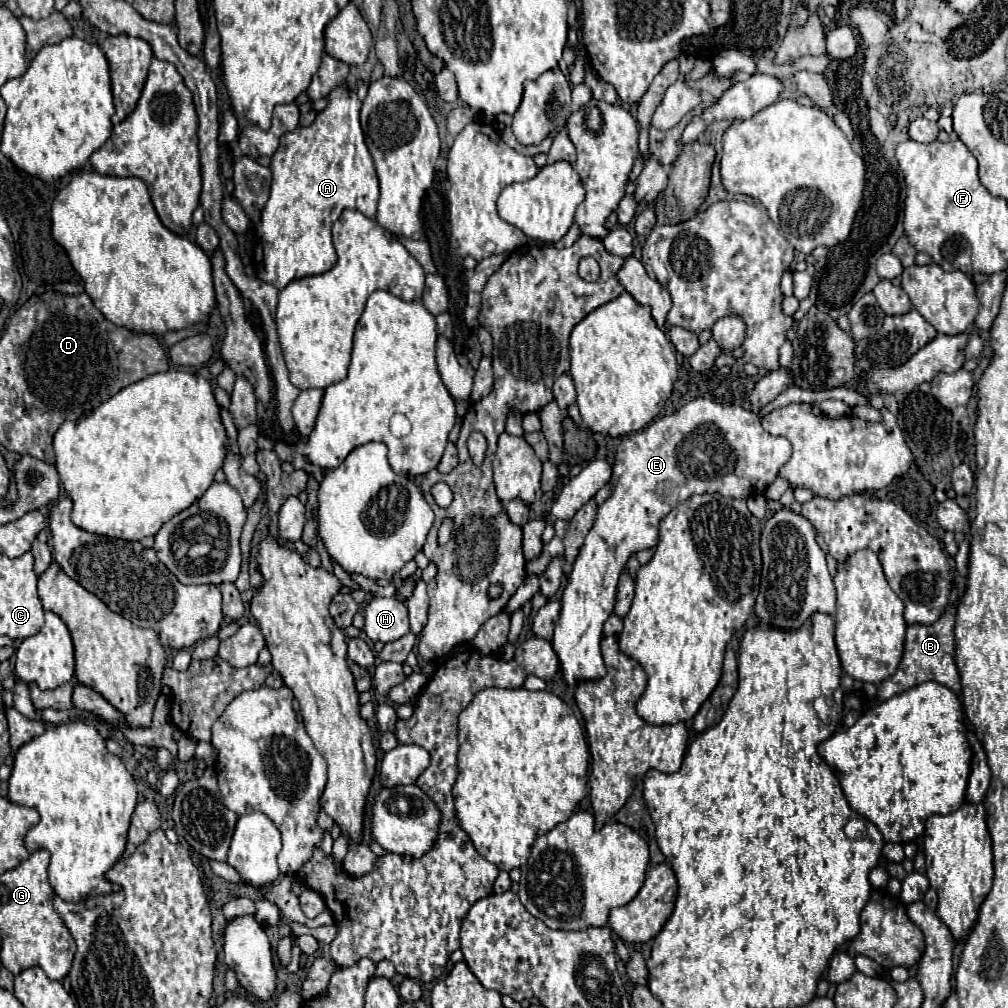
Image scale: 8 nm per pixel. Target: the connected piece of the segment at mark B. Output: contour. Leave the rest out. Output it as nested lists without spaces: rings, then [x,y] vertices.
[[[953,586],[949,598],[946,612],[942,614],[942,618],[930,626],[922,626],[922,624],[910,624],[906,628],[906,642],[904,642],[904,656],[902,662],[898,666],[898,670],[882,680],[878,684],[878,692],[876,692],[876,702],[884,702],[888,698],[892,698],[894,694],[900,694],[902,690],[910,690],[922,682],[938,682],[946,688],[950,688],[952,692],[960,692],[960,672],[956,668],[954,662],[954,652],[956,652],[956,638],[954,638],[955,616],[951,612],[951,607],[956,602],[958,594],[956,587]]]

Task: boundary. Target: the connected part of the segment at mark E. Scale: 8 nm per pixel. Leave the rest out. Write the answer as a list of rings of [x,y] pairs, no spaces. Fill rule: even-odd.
[[[708,398],[690,400],[672,416],[654,420],[644,430],[628,434],[620,440],[616,460],[612,466],[614,474],[610,478],[614,492],[600,506],[594,526],[588,532],[580,548],[580,554],[572,566],[568,584],[562,594],[560,620],[552,638],[552,648],[560,660],[562,680],[566,682],[570,690],[574,690],[580,682],[598,680],[606,676],[606,668],[604,668],[604,660],[600,652],[600,640],[602,640],[602,626],[614,610],[618,576],[624,570],[630,554],[642,548],[652,548],[658,542],[660,520],[696,492],[698,494],[722,494],[722,496],[740,498],[740,500],[746,500],[752,494],[762,494],[766,486],[774,482],[780,466],[786,464],[788,458],[790,458],[790,442],[786,442],[786,438],[766,434],[766,430],[762,430],[758,414],[754,414],[752,410],[744,410],[742,406],[720,404]]]

